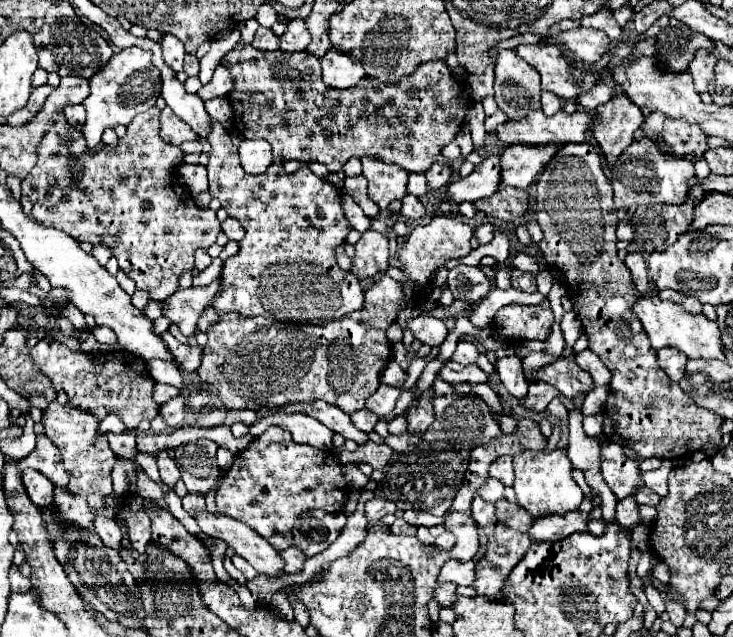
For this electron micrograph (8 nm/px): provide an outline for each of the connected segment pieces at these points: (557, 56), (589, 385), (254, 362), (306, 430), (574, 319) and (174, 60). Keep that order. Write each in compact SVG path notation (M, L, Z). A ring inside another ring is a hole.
M552 41L544 43L542 47L518 45L514 51L526 63L536 67L536 71L542 75L542 91L550 91L562 97L564 101L586 93L596 83L596 77L592 77L584 69L568 65L562 57L562 51L558 49L558 45L552 45Z
M558 357L554 363L540 367L536 379L546 381L556 387L558 391L568 398L573 398L578 393L588 393L594 389L594 379L576 365L574 357Z
M380 279L368 291L364 291L364 309L354 311L326 325L298 325L280 323L268 317L238 317L226 315L208 331L208 345L202 349L202 365L198 369L198 379L206 391L222 401L228 409L252 409L260 411L264 407L286 407L304 401L322 399L330 405L340 407L348 415L360 411L366 399L380 385L380 373L386 369L392 357L392 347L386 337L386 329L396 323L398 313L406 305L406 293L400 281Z
M268 413L268 415L260 415L256 423L246 425L250 437L258 437L260 433L264 433L268 427L282 427L286 431L290 431L290 435L294 437L296 443L306 443L312 445L316 449L328 449L332 443L332 431L326 429L320 421L314 421L312 417L306 417L304 413Z
M574 311L564 313L562 317L562 327L564 327L564 337L566 337L566 347L572 347L576 339L582 335L582 323Z
M164 35L162 41L160 41L160 45L162 45L162 53L164 53L166 65L170 69L174 69L176 73L182 71L182 59L186 55L182 41L178 37L174 37L174 35Z

